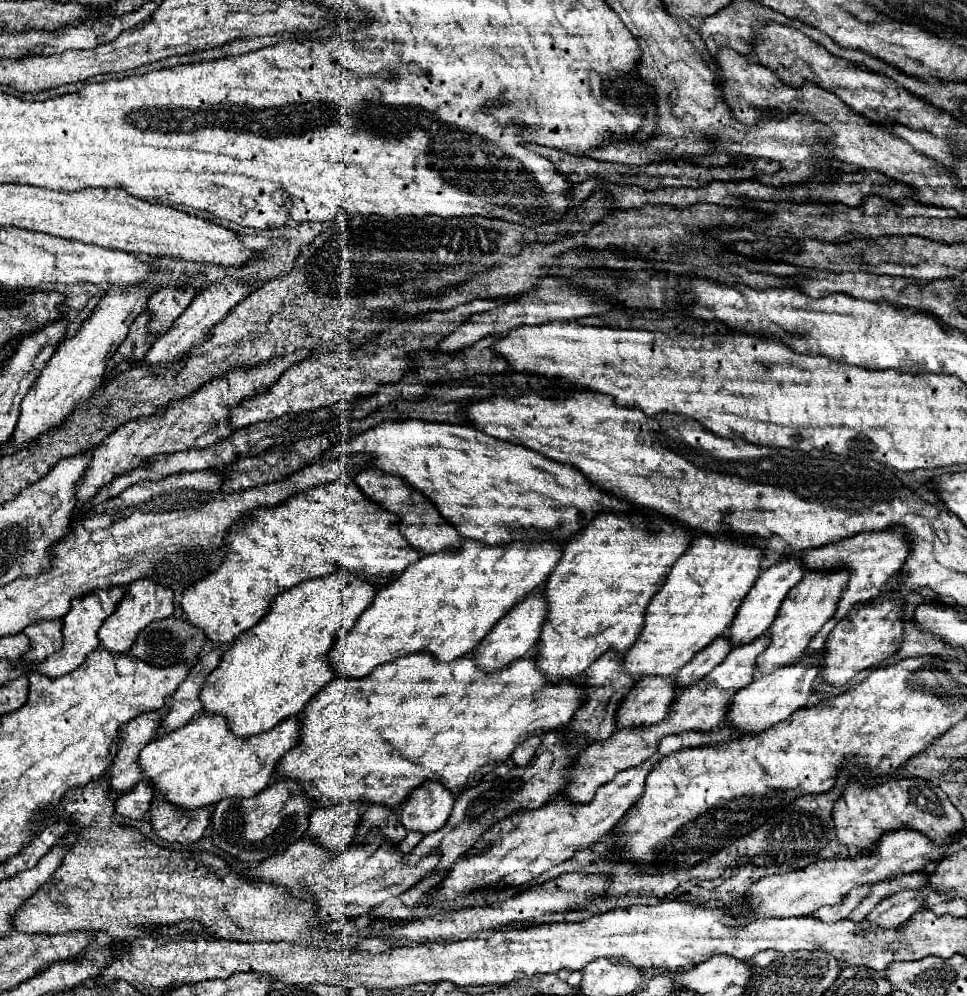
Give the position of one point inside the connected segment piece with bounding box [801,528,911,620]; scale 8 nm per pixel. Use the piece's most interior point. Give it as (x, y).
(873, 557)

